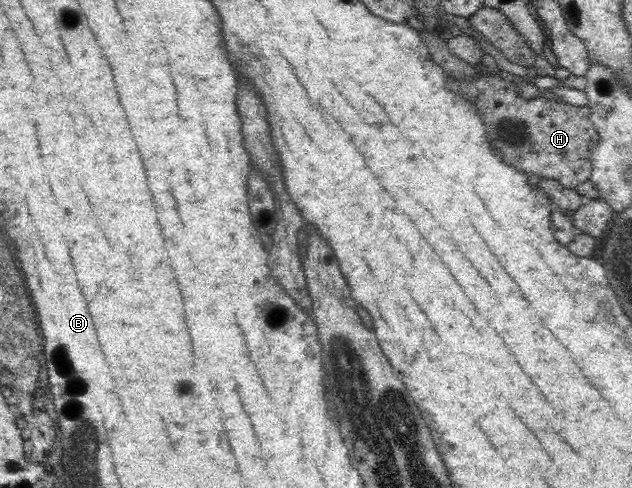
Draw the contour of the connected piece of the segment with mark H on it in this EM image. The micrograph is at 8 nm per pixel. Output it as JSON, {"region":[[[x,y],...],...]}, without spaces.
{"region":[[[447,76],[446,88],[476,106],[485,120],[486,135],[497,148],[498,154],[525,174],[543,175],[573,187],[590,179],[592,165],[590,143],[597,143],[588,106],[573,106],[562,100],[551,100],[543,95],[532,99],[522,98],[515,83],[507,85],[499,76],[457,80]]]}

